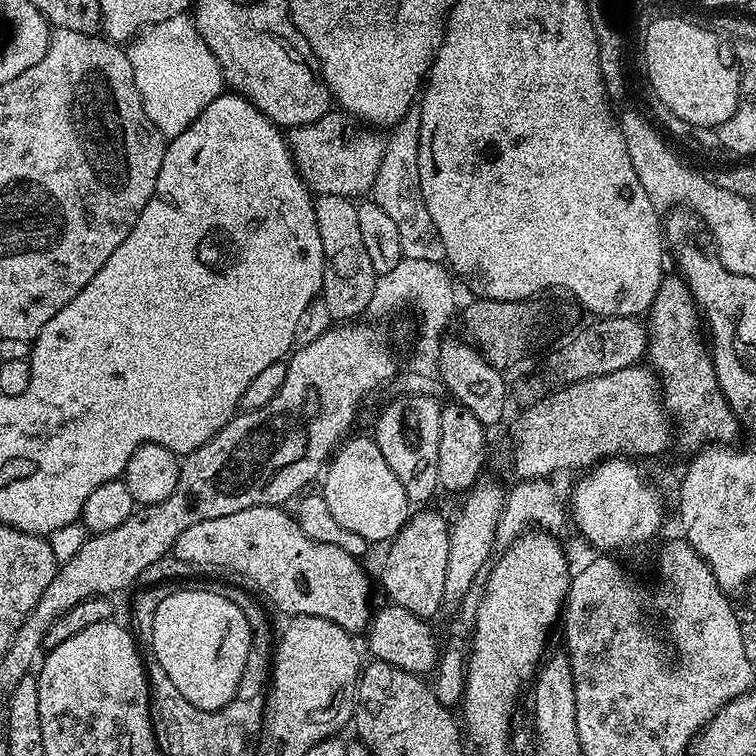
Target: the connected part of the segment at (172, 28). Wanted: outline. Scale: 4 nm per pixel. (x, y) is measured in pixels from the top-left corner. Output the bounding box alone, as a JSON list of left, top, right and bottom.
[127,15,225,138]

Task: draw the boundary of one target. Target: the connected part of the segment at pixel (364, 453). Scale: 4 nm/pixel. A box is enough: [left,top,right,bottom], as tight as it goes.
[322,435,409,542]

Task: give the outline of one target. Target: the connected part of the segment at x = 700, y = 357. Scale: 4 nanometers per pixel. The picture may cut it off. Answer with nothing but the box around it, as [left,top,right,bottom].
[646,275,742,450]

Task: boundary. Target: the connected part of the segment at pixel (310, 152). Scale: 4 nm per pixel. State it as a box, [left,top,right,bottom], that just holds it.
[286,110,386,198]

